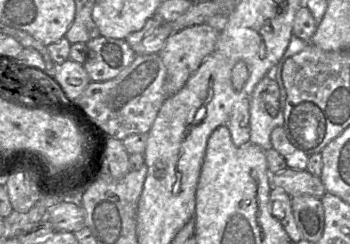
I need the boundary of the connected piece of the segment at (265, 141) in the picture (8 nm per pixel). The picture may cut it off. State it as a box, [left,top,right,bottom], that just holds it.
[249,63,286,151]

